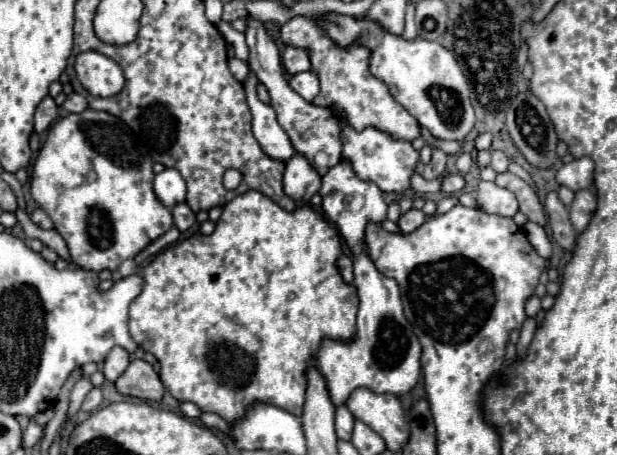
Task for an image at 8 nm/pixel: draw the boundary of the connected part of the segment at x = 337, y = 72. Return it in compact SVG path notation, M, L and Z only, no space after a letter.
M295 16L281 26L281 40L285 46L303 48L309 52L311 72L321 82L319 98L315 98L317 106L329 108L337 118L353 126L357 132L373 126L381 132L387 132L395 140L413 142L421 136L419 122L391 96L387 84L369 72L371 50L367 46L351 44L341 48L327 36L321 20L311 20L303 16Z

